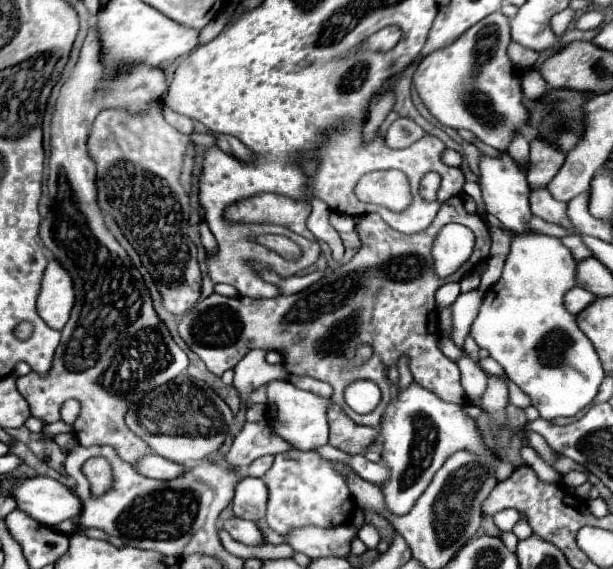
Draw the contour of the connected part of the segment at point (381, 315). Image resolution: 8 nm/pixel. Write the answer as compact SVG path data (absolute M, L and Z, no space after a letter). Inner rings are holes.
M450 197L440 205L432 225L414 235L394 231L378 213L366 215L356 229L374 231L372 247L362 245L352 261L334 269L338 273L322 277L300 293L280 295L276 299L224 297L212 293L178 321L178 335L206 363L208 371L218 377L222 377L224 371L234 369L250 349L278 351L284 359L284 369L290 375L308 375L330 383L334 387L334 403L358 425L380 427L392 389L388 369L396 367L400 357L408 357L408 369L420 387L430 389L446 403L462 405L466 403L466 395L460 385L460 371L438 347L440 331L434 309L434 293L448 279L440 279L434 273L430 251L434 237L448 223L468 225L476 235L472 257L450 277L450 283L460 281L474 269L474 265L478 267L484 257L488 257L492 241L486 221L480 215L470 215L464 209L462 197ZM340 271L344 271L344 277ZM362 343L372 347L372 357L364 365L348 369L346 359ZM356 379L372 379L382 389L382 403L368 415L358 415L344 403L344 387Z

